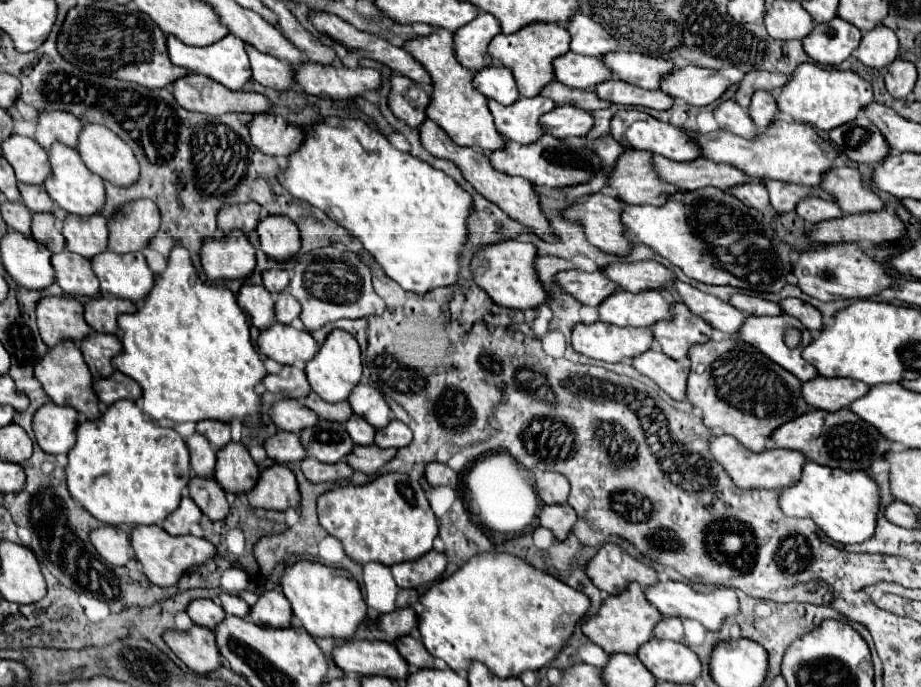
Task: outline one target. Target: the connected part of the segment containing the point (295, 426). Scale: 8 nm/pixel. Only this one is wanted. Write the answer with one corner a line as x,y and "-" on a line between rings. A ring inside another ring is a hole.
283,398
275,402
269,410
269,416
277,430
287,430
299,434
303,428
309,428
311,424
317,424
315,412
311,412
307,406
303,406
299,400

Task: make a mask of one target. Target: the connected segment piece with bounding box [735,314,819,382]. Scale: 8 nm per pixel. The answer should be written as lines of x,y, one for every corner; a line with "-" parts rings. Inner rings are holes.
781,314
781,316
749,316
735,338
737,338
737,340
743,340
743,342
747,342
747,344
753,344
755,348
759,348
765,356
769,356
775,364
783,366
787,372
795,374
801,382
807,382
807,380
813,380
815,376
819,376
819,372
815,372
815,366
807,364
807,360
803,360
803,356
801,356
803,348
805,348
807,344
811,344
813,336
811,336
811,332
809,332
807,328
804,328
801,322
796,318
791,318
791,316
787,316
787,314
-
791,327
797,328
801,333
801,341
799,342
799,346
795,346
795,348
789,348
789,346
785,344
785,340
783,340
785,330

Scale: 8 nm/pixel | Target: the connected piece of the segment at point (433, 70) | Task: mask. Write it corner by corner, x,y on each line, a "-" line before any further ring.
437,30
431,36
425,38
415,38
405,44
405,48
413,54
417,62
423,64
423,68
431,74
433,78
433,96
431,104
427,108
427,116
435,120
447,134
449,138
459,144
459,146
479,146
487,152
495,152
505,148
505,138
497,132
493,124
493,116
487,108
487,98
473,88
473,72
463,68
455,56
453,48
453,34
447,30

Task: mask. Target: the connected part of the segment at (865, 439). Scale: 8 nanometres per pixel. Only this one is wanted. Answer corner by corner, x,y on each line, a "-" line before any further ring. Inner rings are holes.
847,408
839,412
825,412
825,410
807,412
801,418
795,418
783,424
781,428
777,428
771,440
777,444
777,448
799,450
817,464
831,466
831,468
843,468
845,472
869,470
869,466
875,460
881,460
891,450
889,440
879,430
875,430
875,426
867,424
865,420
861,420

